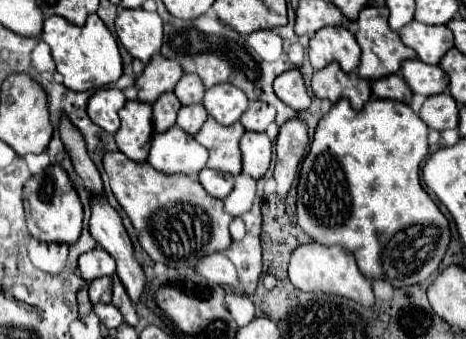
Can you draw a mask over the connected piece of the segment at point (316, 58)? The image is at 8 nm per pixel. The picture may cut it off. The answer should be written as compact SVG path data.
M324 27L320 31L316 31L316 35L310 39L310 63L314 69L324 69L328 63L332 61L338 61L342 71L350 73L358 67L358 61L360 61L360 47L354 39L354 35L344 29L344 27Z

